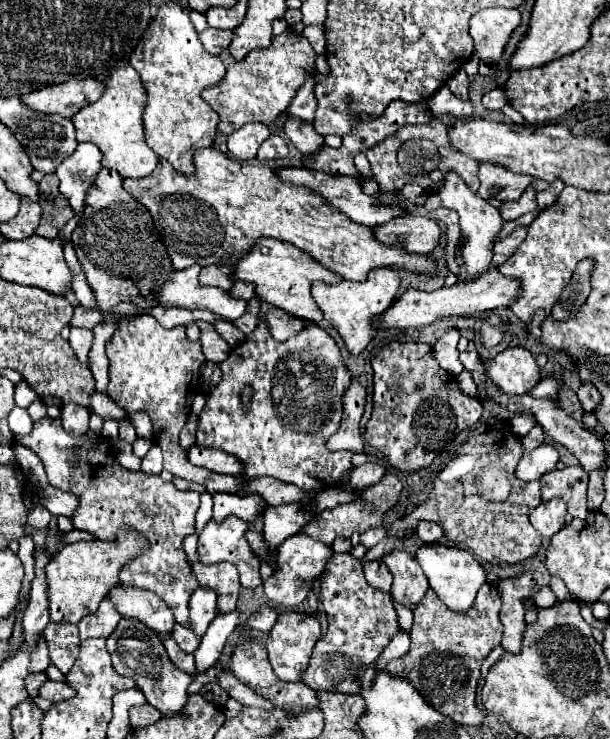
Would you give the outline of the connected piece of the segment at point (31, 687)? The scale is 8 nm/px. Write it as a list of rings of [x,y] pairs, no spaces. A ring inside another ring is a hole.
[[[40,672],[40,674],[30,674],[30,676],[26,678],[26,690],[28,690],[30,698],[36,698],[36,696],[38,696],[40,684],[44,684],[46,680],[48,680],[48,676],[46,676],[44,672]]]

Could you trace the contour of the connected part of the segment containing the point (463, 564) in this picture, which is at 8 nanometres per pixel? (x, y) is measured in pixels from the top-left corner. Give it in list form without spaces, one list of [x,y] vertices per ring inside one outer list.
[[[430,544],[430,546],[418,548],[416,560],[420,562],[422,570],[426,572],[430,588],[438,594],[438,598],[452,612],[468,612],[468,608],[472,608],[476,592],[486,582],[486,570],[482,568],[482,564],[470,552],[466,552],[462,548],[456,548],[456,546]]]

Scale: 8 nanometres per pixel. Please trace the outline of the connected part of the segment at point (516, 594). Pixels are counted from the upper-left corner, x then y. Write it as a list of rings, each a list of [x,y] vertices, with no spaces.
[[[524,572],[520,578],[500,580],[498,590],[502,596],[502,610],[500,620],[504,624],[504,638],[502,648],[510,654],[520,652],[522,636],[524,636],[524,604],[522,598],[534,592],[534,578],[530,572]]]

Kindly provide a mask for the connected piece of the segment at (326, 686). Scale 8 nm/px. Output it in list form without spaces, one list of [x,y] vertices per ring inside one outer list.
[[[334,554],[320,580],[320,602],[328,616],[328,630],[316,642],[308,670],[304,670],[300,682],[316,692],[360,694],[360,684],[356,684],[358,672],[364,666],[370,666],[392,636],[400,632],[390,594],[384,594],[366,582],[360,560],[350,554]]]

